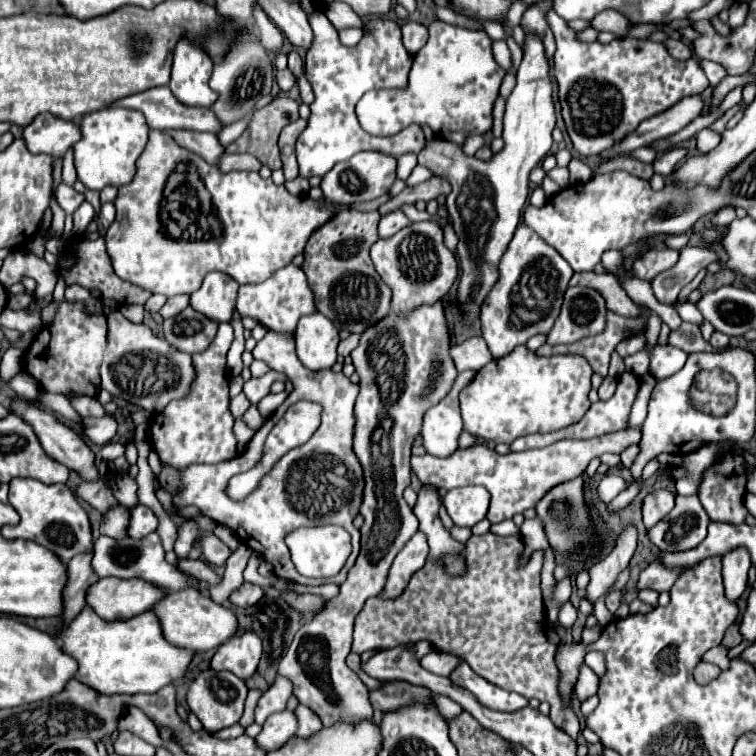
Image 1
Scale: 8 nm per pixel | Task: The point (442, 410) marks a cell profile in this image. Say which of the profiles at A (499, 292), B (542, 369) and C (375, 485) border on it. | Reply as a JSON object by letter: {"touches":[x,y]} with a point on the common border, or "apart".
{"A":"apart","B":{"touches":[458,401]},"C":{"touches":[436,405]}}

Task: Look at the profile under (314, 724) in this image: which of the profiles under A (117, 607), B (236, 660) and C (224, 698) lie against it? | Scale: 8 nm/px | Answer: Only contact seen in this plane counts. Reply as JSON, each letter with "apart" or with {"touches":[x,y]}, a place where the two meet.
{"A":"apart","B":"apart","C":"apart"}

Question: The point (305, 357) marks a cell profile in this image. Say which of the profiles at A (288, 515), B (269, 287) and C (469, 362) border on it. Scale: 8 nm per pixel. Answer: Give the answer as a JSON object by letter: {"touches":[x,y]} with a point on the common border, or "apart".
{"A":{"touches":[301,361]},"B":{"touches":[300,317]},"C":"apart"}

